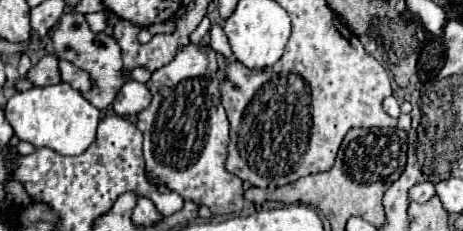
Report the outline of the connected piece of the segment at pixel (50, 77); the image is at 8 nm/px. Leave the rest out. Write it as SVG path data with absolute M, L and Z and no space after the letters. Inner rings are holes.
M54 55L42 57L26 75L26 79L34 87L46 87L46 85L56 85L60 83L60 73L58 73L58 59Z

